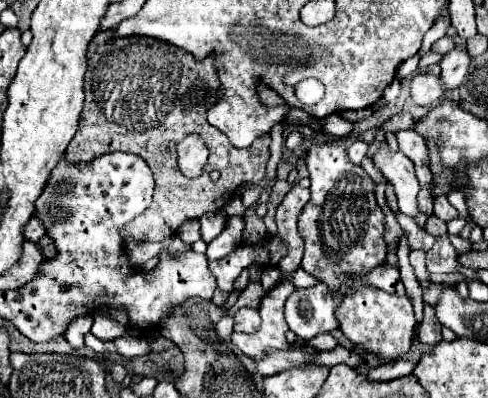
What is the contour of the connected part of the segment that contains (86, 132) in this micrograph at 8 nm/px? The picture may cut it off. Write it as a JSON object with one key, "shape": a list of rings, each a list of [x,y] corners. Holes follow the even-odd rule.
{"shape":[[[113,29],[111,31],[101,31],[93,39],[97,55],[101,57],[87,57],[87,73],[85,73],[85,105],[81,111],[81,125],[75,135],[75,139],[69,143],[65,151],[65,161],[69,165],[79,165],[83,161],[93,161],[99,155],[111,153],[111,151],[127,151],[143,157],[147,165],[153,171],[155,177],[155,193],[153,193],[153,203],[151,207],[135,217],[131,223],[127,223],[121,229],[121,239],[127,245],[127,237],[133,241],[163,241],[167,237],[173,237],[177,229],[189,221],[189,219],[199,219],[205,213],[217,213],[223,211],[223,207],[229,203],[231,195],[245,183],[259,183],[267,175],[267,161],[271,153],[251,153],[251,149],[235,149],[219,129],[211,127],[207,123],[207,111],[211,109],[211,99],[215,93],[219,93],[219,75],[215,69],[213,55],[207,55],[203,61],[197,61],[191,53],[157,41],[149,37],[123,37],[123,39],[113,39]],[[187,135],[199,135],[203,137],[207,149],[209,149],[209,159],[207,165],[203,167],[203,173],[195,179],[187,179],[179,173],[177,161],[175,161],[175,149],[177,143],[187,137]],[[217,169],[221,173],[221,179],[213,183],[209,179],[209,173]]]}

